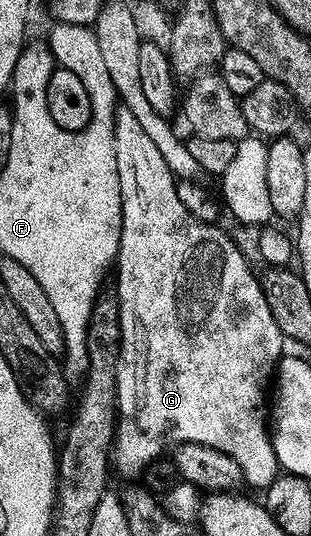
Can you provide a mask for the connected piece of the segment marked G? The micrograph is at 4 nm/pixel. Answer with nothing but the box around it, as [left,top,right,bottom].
[111,104,283,488]

